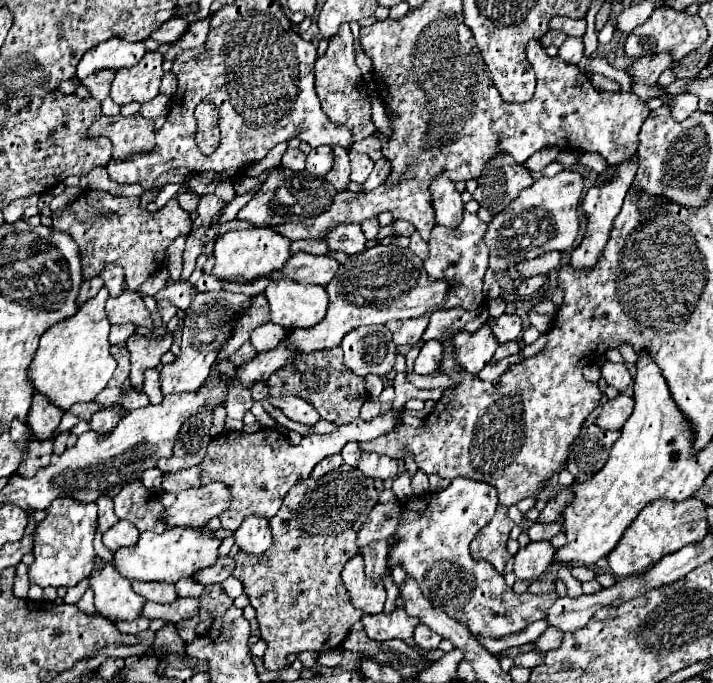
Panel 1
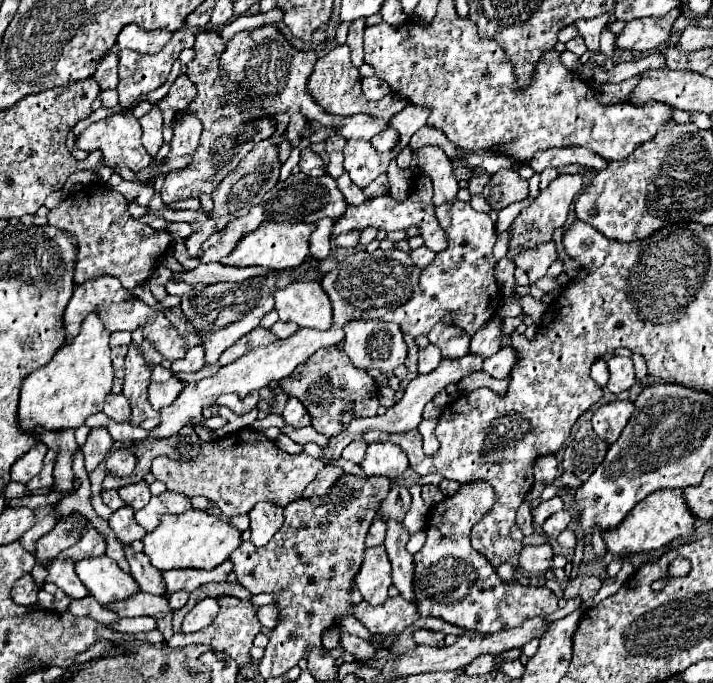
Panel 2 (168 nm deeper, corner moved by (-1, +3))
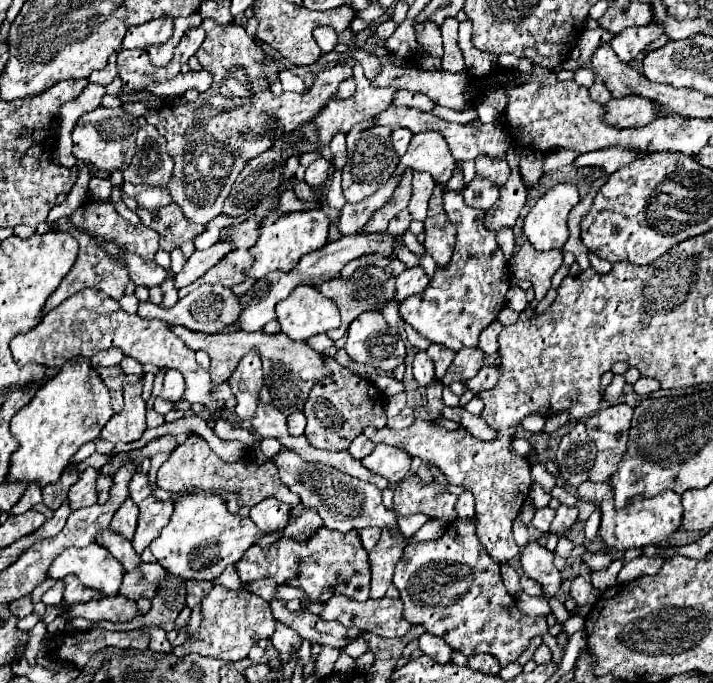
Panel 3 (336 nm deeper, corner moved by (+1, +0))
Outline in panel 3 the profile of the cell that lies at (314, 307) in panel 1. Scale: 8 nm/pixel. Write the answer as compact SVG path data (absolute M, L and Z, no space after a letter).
M299 285L287 299L279 301L277 321L281 323L281 331L295 341L305 341L311 335L327 333L341 325L335 301L311 285Z

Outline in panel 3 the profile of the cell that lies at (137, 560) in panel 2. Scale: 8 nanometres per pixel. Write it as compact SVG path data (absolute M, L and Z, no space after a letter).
M107 529L107 533L99 533L99 539L95 543L109 549L109 553L123 565L125 571L135 571L141 565L141 557L135 553L131 541L127 541L125 537L119 537L111 529Z

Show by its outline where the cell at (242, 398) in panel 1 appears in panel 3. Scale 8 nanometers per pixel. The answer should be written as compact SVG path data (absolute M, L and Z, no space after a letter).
M247 353L231 375L231 389L237 397L237 417L241 421L251 421L259 403L259 391L263 387L263 371L259 353Z

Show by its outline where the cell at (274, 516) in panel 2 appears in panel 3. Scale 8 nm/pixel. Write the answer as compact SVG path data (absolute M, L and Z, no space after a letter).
M263 499L255 507L251 507L249 517L263 533L281 533L289 521L291 507L277 499Z

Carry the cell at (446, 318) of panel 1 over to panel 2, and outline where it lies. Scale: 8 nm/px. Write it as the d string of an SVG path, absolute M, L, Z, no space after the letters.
M439 322L429 332L429 340L431 340L431 344L435 344L441 350L443 358L453 360L453 358L461 358L469 352L469 336L455 326L447 326L447 324Z

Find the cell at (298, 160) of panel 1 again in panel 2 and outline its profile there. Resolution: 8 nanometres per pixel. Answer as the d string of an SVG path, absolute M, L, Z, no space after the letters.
M305 148L303 152L301 152L301 162L299 162L299 166L301 166L301 172L303 174L307 174L307 176L323 176L325 174L325 166L323 166L323 160L321 160L321 156L319 154L315 154L311 148Z

